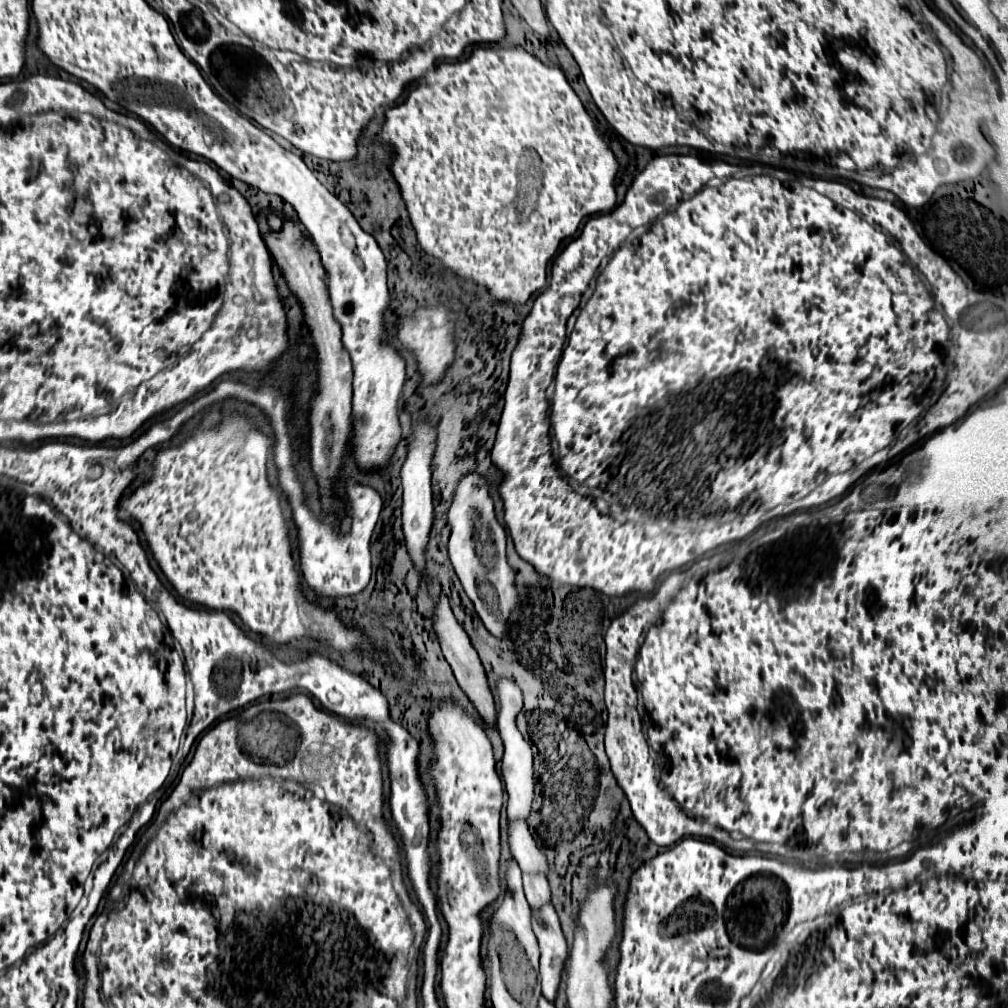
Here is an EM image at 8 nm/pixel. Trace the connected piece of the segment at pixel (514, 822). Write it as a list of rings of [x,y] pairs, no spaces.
[[[511,819],[507,825],[507,835],[509,835],[511,855],[519,863],[523,873],[531,873],[531,871],[547,873],[545,855],[535,845],[535,839],[529,833],[527,823],[523,819]]]

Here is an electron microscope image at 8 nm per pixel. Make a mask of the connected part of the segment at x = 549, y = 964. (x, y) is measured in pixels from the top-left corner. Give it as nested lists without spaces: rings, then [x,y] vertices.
[[[551,903],[539,909],[531,909],[531,927],[539,941],[539,975],[543,985],[543,995],[555,1001],[561,971],[567,959],[567,943],[559,925],[559,917]]]

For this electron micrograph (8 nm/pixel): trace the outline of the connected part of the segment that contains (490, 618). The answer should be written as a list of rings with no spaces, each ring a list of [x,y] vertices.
[[[467,471],[459,479],[453,503],[447,511],[447,519],[451,527],[449,557],[455,573],[485,627],[493,635],[505,637],[509,613],[519,603],[519,597],[513,587],[513,571],[505,561],[505,529],[495,517],[491,485],[483,475],[477,471]]]

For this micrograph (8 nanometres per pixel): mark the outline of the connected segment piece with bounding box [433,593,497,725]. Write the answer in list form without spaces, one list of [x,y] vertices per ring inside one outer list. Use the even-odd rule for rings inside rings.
[[[439,593],[437,601],[435,601],[433,629],[435,629],[437,637],[439,637],[441,651],[443,651],[445,659],[447,659],[447,663],[451,665],[457,683],[459,683],[461,689],[467,693],[467,697],[473,701],[473,705],[475,705],[475,709],[479,711],[481,719],[487,721],[487,723],[491,723],[491,725],[495,725],[495,715],[497,715],[497,711],[495,711],[493,695],[491,695],[491,691],[489,691],[489,687],[487,687],[485,669],[483,669],[483,665],[481,665],[481,661],[479,661],[477,651],[473,649],[473,645],[471,645],[471,641],[469,641],[469,635],[465,633],[465,629],[461,627],[461,623],[455,619],[455,615],[453,615],[453,611],[451,611],[451,607],[449,607],[449,599],[447,599],[445,593]]]

